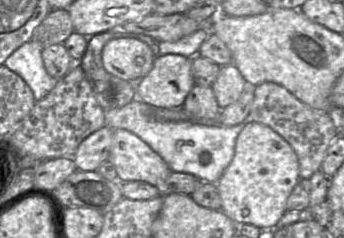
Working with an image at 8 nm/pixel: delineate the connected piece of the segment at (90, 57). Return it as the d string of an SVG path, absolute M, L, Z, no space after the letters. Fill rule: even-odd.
M106 31L94 35L86 48L82 60L77 63L82 67L99 105L104 110L121 108L136 99L135 84L111 75L102 63L102 51L108 41L119 37L141 40L149 45L155 58L160 55L159 41L139 33Z

